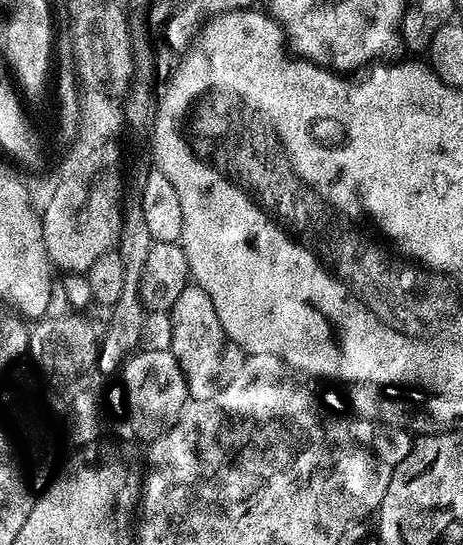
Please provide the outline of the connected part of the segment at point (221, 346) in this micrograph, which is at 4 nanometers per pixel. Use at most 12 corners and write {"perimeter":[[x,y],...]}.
{"perimeter":[[194,282],[170,314],[190,399],[238,381],[243,349]]}

